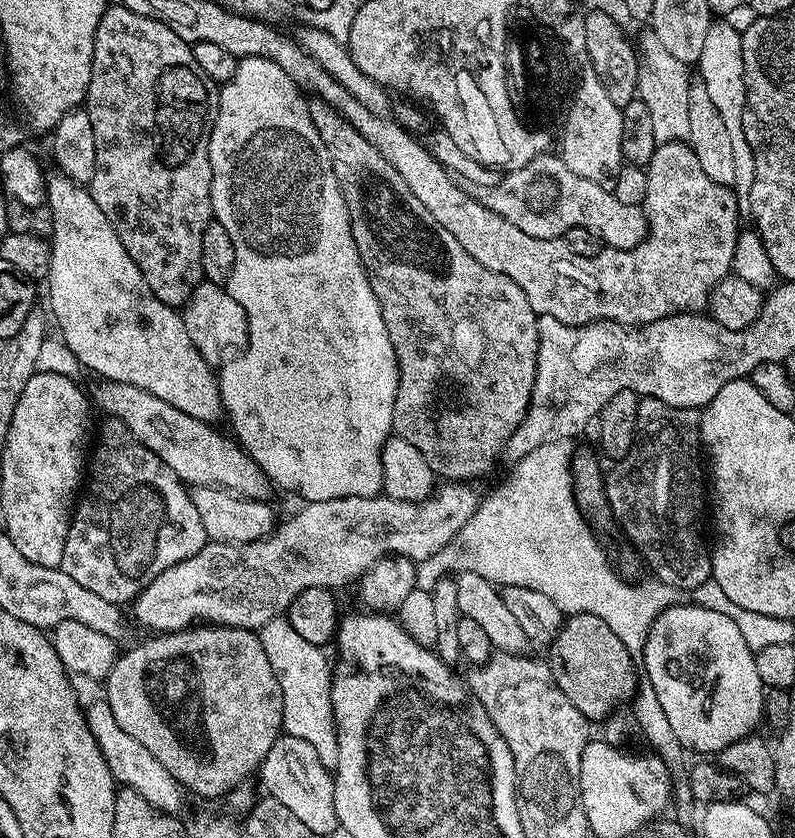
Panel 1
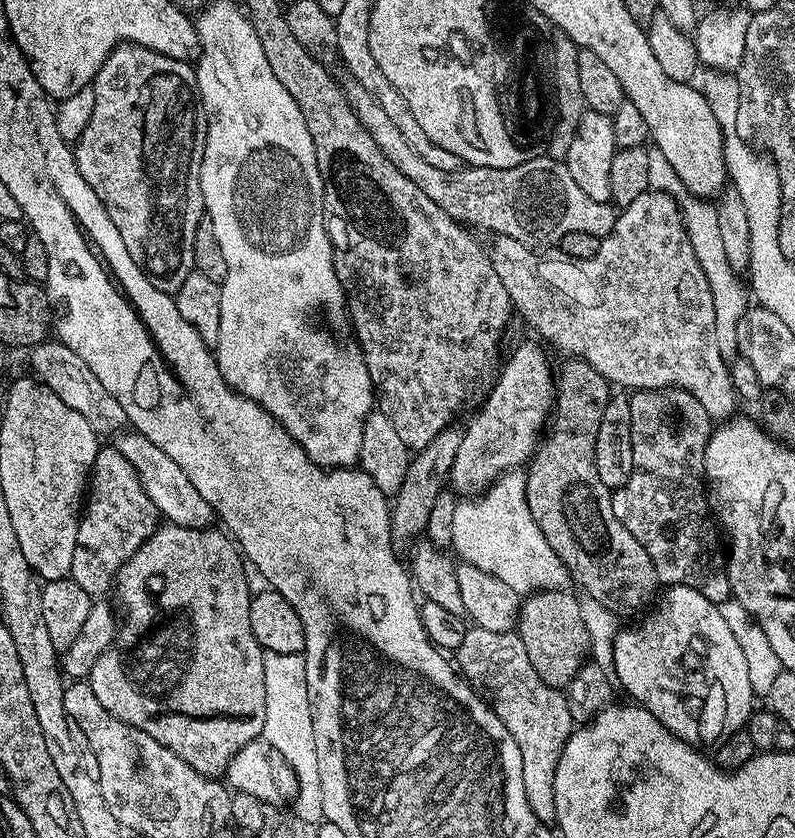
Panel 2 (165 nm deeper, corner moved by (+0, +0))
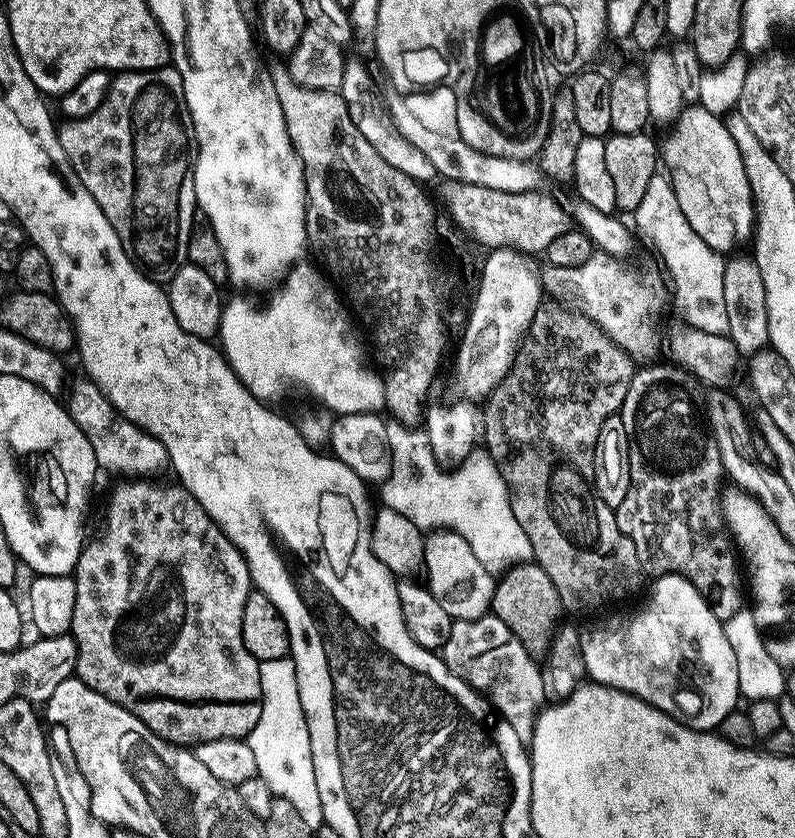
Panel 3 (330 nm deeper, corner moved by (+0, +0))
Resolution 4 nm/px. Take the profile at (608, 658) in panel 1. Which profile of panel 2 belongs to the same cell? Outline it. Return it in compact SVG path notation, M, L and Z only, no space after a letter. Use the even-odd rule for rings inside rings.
M555 588L549 592L533 592L523 597L518 617L518 635L522 646L526 646L526 654L530 658L530 666L538 670L538 678L551 688L567 689L568 684L592 651L592 639L584 621L584 606L578 599L571 596L571 591Z

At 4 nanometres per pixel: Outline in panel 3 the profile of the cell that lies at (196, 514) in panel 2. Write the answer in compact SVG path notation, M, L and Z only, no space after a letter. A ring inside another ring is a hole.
M81 378L67 385L68 400L66 407L70 418L86 434L90 446L94 450L94 458L101 469L108 472L122 472L123 477L156 474L160 467L168 464L168 455L158 438L146 434L137 424L130 422L114 405L98 390L94 381Z

